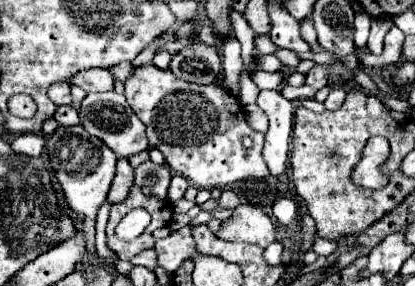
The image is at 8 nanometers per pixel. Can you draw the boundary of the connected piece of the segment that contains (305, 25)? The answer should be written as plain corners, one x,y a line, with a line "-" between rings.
312,18
300,20
300,34
302,34
304,40
308,40
308,44
312,44
312,52
320,52
320,50
322,50
322,48
318,46
318,42
316,42
316,32
314,32
314,28
312,28

